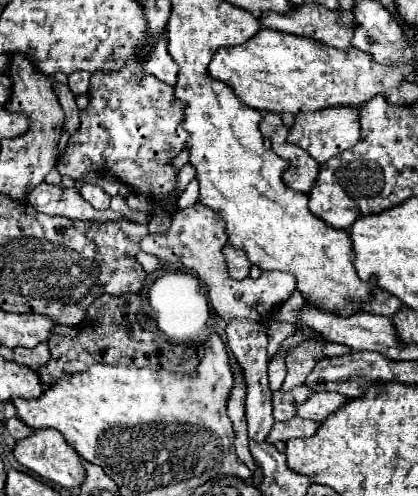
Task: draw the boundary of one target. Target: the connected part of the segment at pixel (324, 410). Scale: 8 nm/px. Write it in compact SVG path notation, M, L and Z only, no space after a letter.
M318 391L312 395L312 399L308 399L306 403L302 403L298 407L296 415L322 423L322 419L328 419L328 415L336 413L344 403L348 403L348 397L344 397L340 393L326 393L326 391L320 393Z

